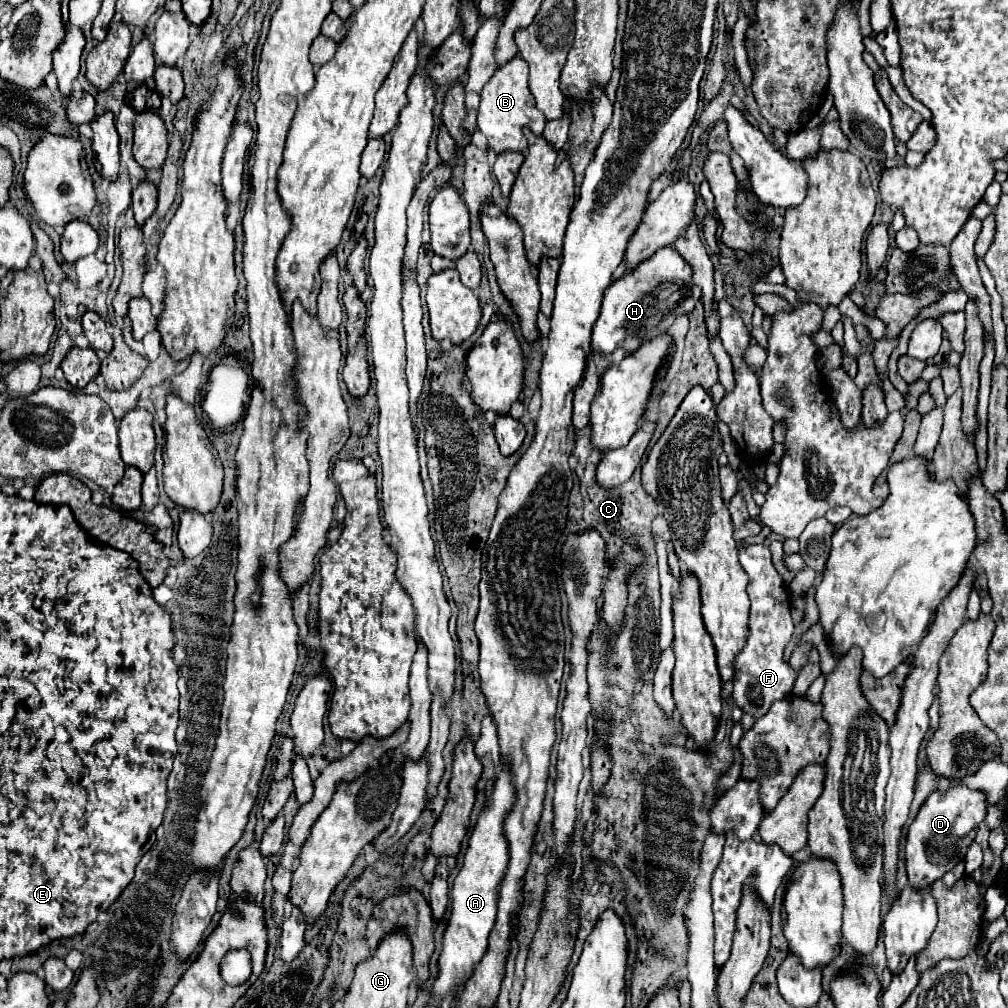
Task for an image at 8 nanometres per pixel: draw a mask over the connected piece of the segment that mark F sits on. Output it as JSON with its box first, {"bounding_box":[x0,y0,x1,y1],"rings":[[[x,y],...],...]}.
{"bounding_box":[732,545,798,719],"rings":[[[764,545],[744,547],[740,549],[740,563],[748,573],[748,597],[752,601],[752,607],[748,623],[750,635],[746,647],[736,657],[732,699],[744,713],[750,713],[758,719],[770,709],[774,701],[784,699],[792,693],[798,673],[784,659],[784,649],[792,637],[794,623],[790,617],[790,595],[780,573],[772,565],[770,549]]]}

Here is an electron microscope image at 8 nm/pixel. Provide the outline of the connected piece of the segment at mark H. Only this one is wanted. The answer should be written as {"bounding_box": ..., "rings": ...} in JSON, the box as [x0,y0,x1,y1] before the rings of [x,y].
{"bounding_box":[592,245,702,355],"rings":[[[672,245],[662,247],[606,289],[602,311],[592,331],[592,349],[604,355],[616,347],[622,347],[626,353],[636,351],[644,341],[664,335],[678,315],[690,313],[700,295],[702,289],[692,281],[692,267]]]}

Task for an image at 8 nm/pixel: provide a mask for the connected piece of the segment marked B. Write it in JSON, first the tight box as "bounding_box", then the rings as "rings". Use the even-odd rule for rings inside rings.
{"bounding_box":[478,55,546,199],"rings":[[[516,55],[512,61],[498,67],[496,73],[492,75],[492,79],[484,85],[480,97],[482,99],[480,99],[480,107],[478,107],[478,131],[486,137],[488,147],[492,151],[500,153],[492,167],[492,173],[498,179],[502,195],[508,199],[514,179],[518,175],[518,169],[524,161],[522,153],[526,153],[526,149],[528,149],[528,141],[526,141],[522,129],[528,127],[532,133],[542,135],[544,123],[546,123],[544,115],[534,107],[534,97],[528,89],[528,63],[520,55]]]}

